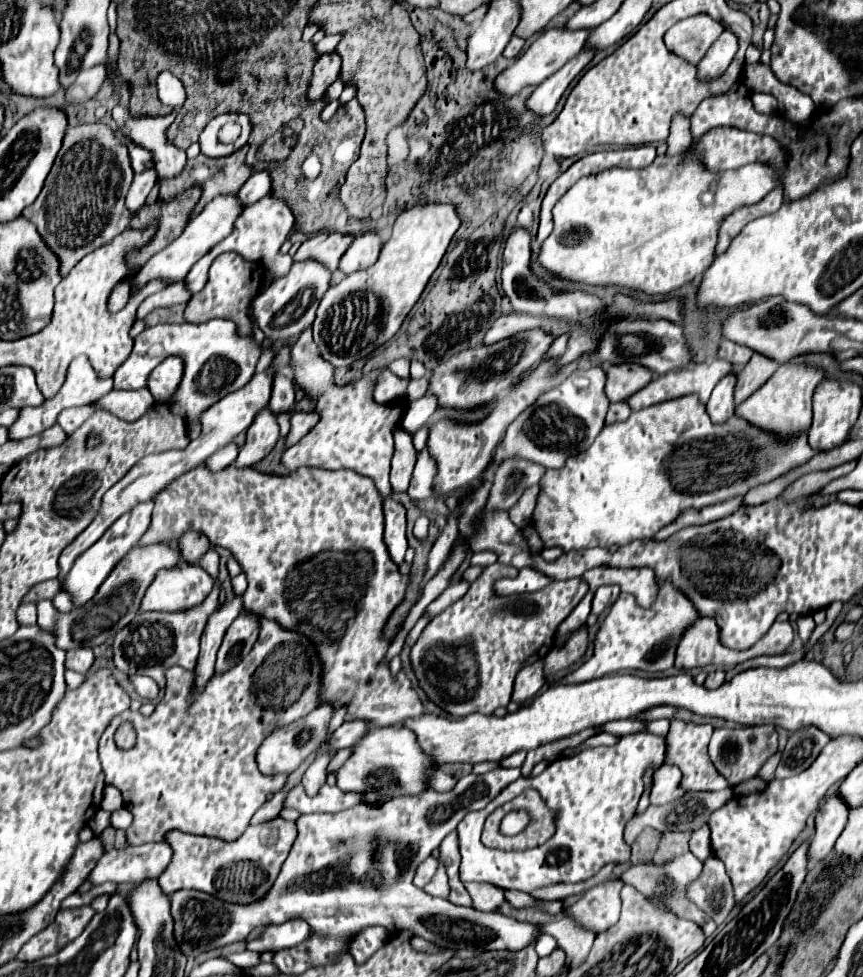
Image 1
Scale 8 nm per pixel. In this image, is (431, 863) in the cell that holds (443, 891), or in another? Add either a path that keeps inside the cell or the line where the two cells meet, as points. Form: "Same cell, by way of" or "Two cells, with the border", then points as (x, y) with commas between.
Two cells, with the border (424, 888), (435, 877), (435, 874), (438, 872), (439, 862)

